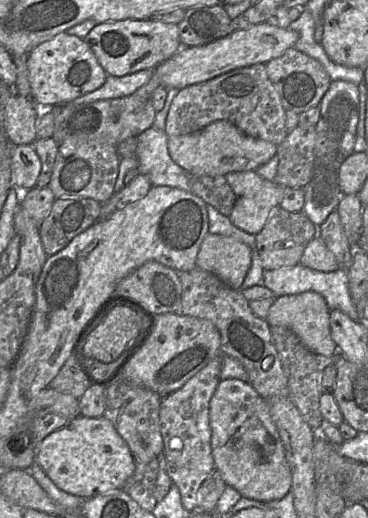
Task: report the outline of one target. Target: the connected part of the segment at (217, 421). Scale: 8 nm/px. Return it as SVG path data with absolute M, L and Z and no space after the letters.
M235 378L219 381L210 400L209 422L215 469L228 486L237 490L241 497L265 502L279 500L290 491L291 468L278 429L272 420L268 401L261 397L248 381Z

